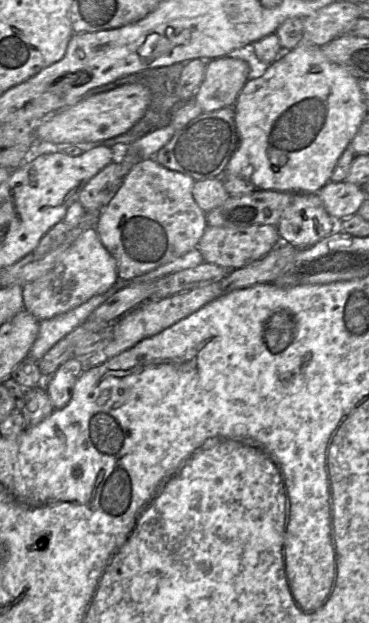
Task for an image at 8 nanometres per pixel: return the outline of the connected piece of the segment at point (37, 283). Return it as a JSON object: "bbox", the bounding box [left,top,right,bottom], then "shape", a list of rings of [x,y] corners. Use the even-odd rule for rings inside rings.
{"bbox":[23,227,118,321],"shape":[[[88,227],[61,255],[49,272],[33,282],[23,285],[24,309],[39,321],[50,319],[80,306],[95,295],[105,293],[117,281],[118,273],[115,259],[101,243],[95,227]]]}

